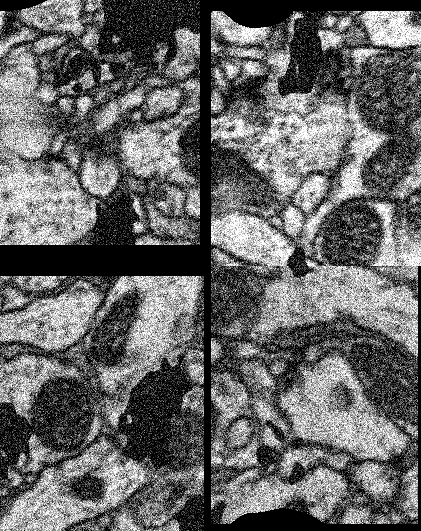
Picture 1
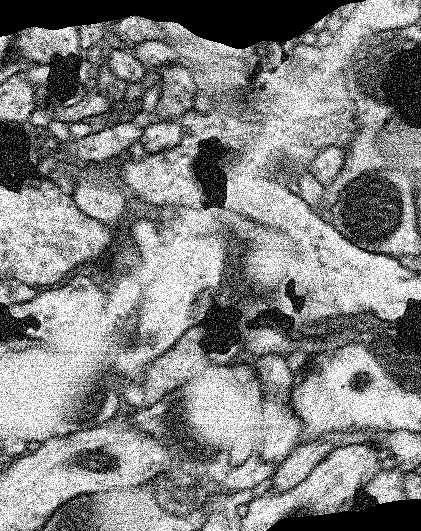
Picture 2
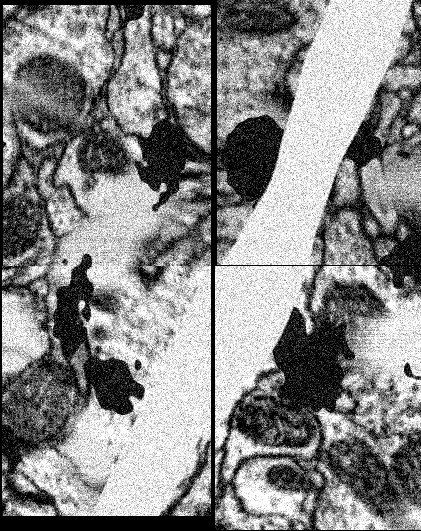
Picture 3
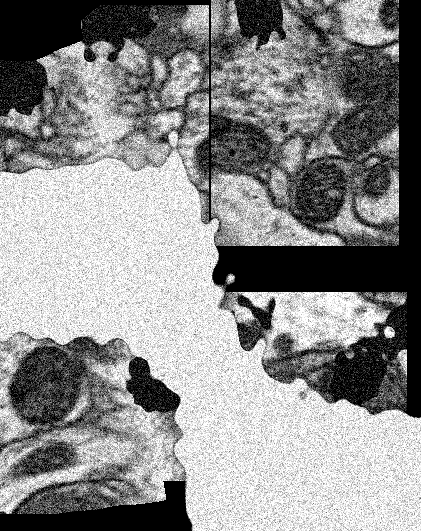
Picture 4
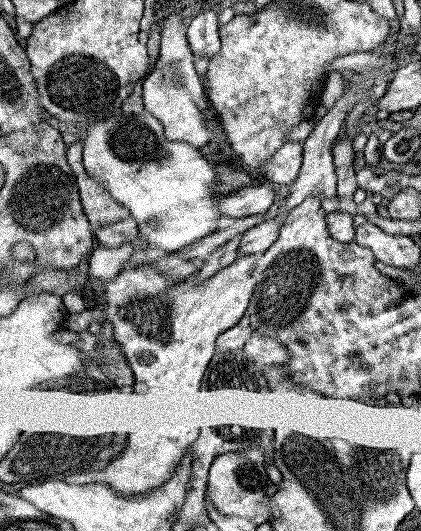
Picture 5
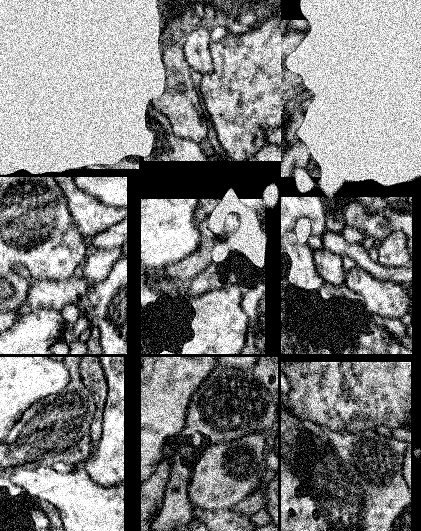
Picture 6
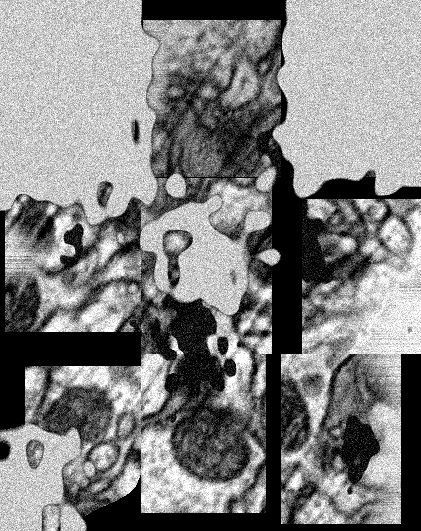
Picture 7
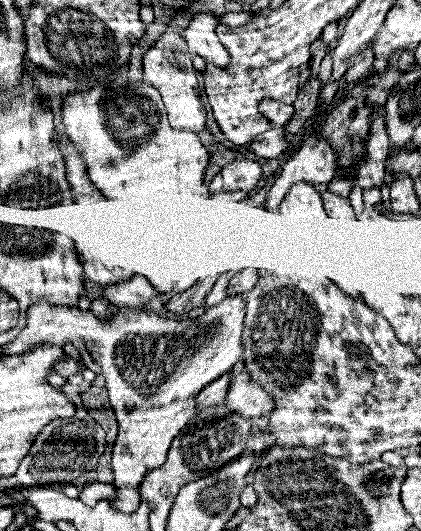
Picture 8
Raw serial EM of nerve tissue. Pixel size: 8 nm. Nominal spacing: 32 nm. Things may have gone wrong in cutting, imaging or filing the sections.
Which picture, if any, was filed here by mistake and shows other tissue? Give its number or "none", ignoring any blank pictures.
none

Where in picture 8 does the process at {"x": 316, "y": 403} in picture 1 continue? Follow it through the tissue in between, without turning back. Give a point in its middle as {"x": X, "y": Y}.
{"x": 20, "y": 379}

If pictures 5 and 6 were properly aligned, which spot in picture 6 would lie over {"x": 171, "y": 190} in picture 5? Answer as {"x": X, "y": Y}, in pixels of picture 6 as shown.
{"x": 166, "y": 215}

